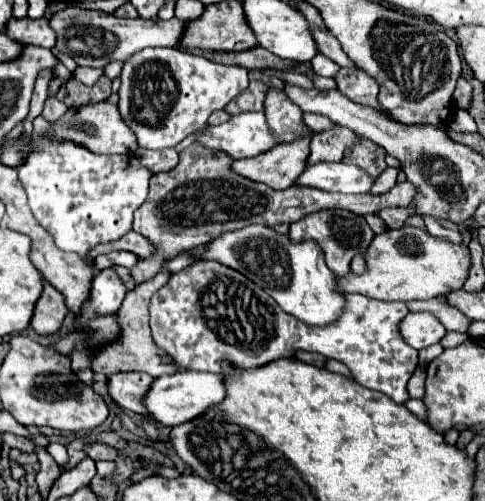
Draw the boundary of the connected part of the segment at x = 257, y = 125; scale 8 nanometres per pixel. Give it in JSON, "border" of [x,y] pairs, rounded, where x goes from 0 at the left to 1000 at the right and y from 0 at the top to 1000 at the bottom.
{"border":[[[507,222],[495,230],[478,230],[458,250],[429,250],[421,265],[445,265],[445,281],[421,281],[421,293],[445,289],[445,301],[458,301],[474,309],[482,321],[528,313],[536,305],[548,305],[573,289],[561,261],[553,257],[544,226]]]}

